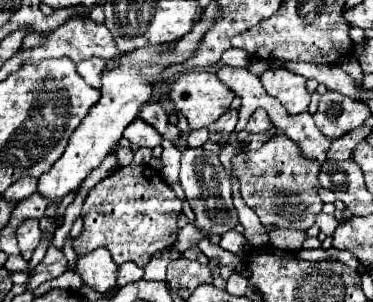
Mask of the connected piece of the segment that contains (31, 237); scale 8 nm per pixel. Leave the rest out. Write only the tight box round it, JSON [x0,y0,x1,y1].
[16,219,40,261]

